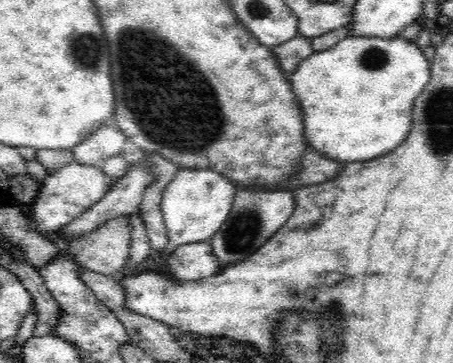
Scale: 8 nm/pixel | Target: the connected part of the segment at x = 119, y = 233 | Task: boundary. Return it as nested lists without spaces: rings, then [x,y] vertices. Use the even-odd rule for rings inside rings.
[[[121,215],[117,218],[109,218],[101,226],[93,228],[87,236],[83,238],[65,238],[64,250],[71,252],[78,261],[78,264],[87,271],[105,274],[107,276],[115,272],[125,272],[127,260],[130,256],[130,244],[132,243],[132,228],[130,225],[130,215]]]

